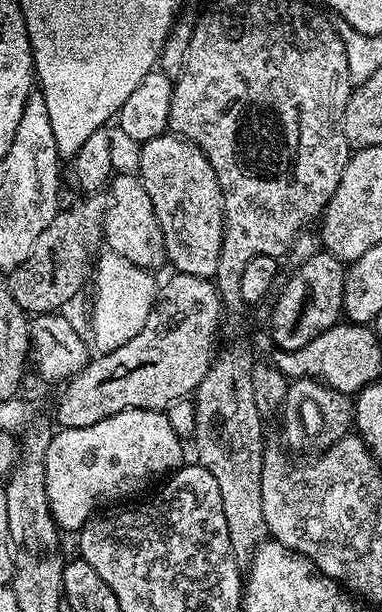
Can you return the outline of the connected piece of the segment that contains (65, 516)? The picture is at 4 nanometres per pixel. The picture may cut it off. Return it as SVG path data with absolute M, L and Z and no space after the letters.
M129 409L120 411L92 427L59 428L50 438L46 452L46 498L50 504L50 513L59 530L77 531L85 521L95 516L99 508L98 500L118 501L121 497L130 497L141 489L146 489L154 480L165 478L171 471L183 464L182 441L174 430L167 414L160 409Z

